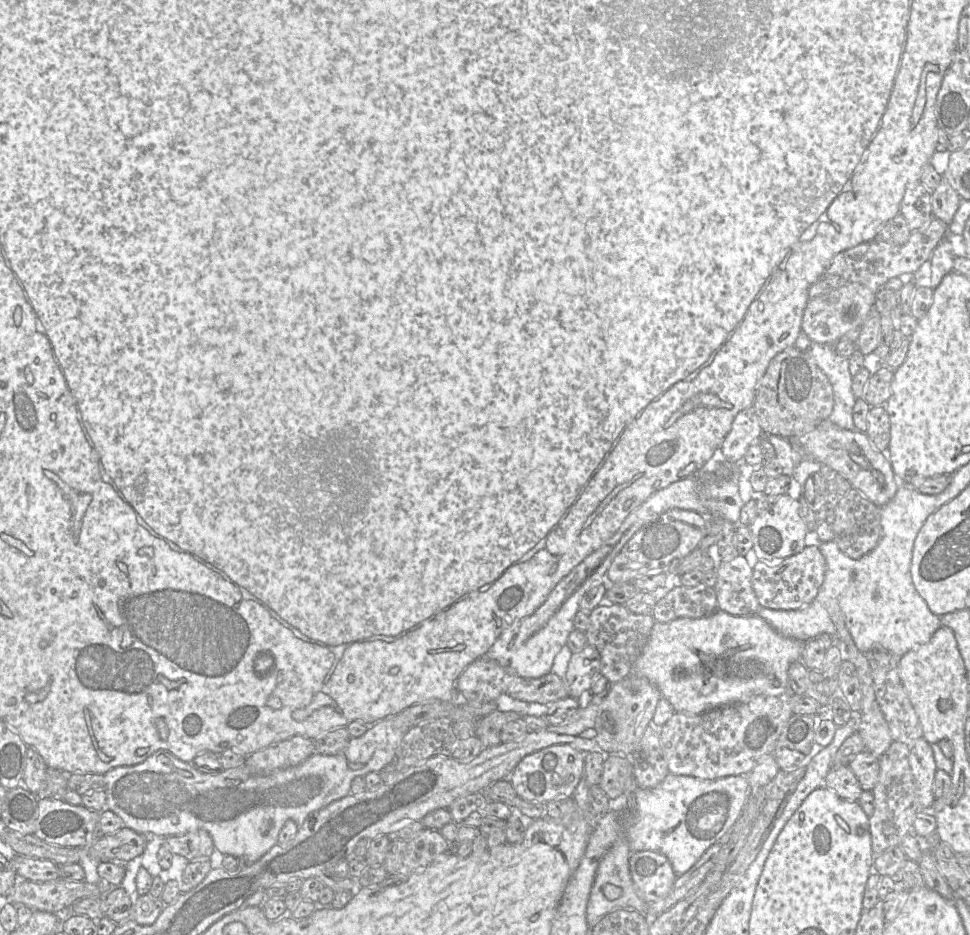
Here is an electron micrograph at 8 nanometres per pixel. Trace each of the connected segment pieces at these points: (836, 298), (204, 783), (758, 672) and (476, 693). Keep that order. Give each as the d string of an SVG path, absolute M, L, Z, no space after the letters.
M938 218L913 231L904 245L876 239L838 254L821 278L810 288L802 319L802 332L813 342L835 344L848 332L859 331L874 312L876 293L891 278L912 275L945 238L949 224Z
M398 715L387 716L370 725L362 736L351 738L348 746L339 754L329 756L314 753L297 766L267 775L253 775L246 765L209 774L180 760L169 751L159 750L142 763L119 766L104 774L106 809L121 817L125 827L144 835L175 836L205 830L220 853L252 864L278 843L278 835L287 820L301 826L311 813L351 794L354 778L364 777L370 772L378 773L390 764L408 730L402 720L398 720Z
M717 609L712 614L702 618L678 618L669 622L655 622L643 651L634 665L634 675L645 677L660 691L662 698L667 699L675 712L685 714L701 714L717 707L733 703L749 701L757 695L781 695L790 691L788 669L796 661L801 661L805 641L780 634L765 619L758 615L734 616L723 610Z
M486 657L477 659L462 672L456 682L456 689L467 703L495 702L501 694L508 694L528 703L540 704L569 697L564 680L556 674L550 672L540 678L523 678Z

